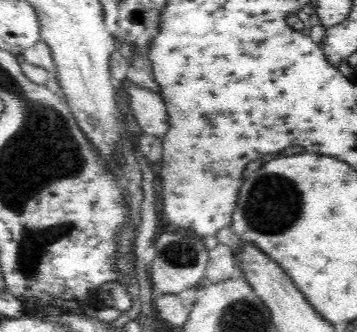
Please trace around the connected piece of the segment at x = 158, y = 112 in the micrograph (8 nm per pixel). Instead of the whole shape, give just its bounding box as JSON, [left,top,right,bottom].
[121,80,169,139]

